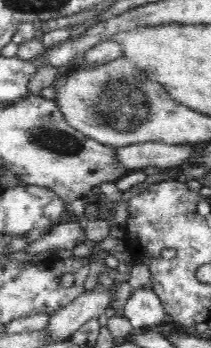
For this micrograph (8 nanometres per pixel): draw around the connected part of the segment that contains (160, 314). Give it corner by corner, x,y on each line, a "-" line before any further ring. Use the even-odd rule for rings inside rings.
141,288
132,291
130,298
125,304
124,310
124,317
129,319
134,332
151,328
159,329
161,327
166,327
169,324
163,304
161,303
159,296
152,289

